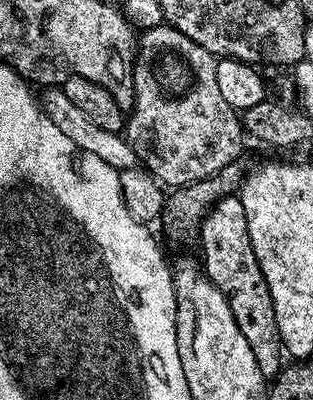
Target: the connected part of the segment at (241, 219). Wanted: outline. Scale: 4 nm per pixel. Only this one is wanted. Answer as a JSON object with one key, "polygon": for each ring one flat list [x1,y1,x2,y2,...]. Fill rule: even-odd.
{"polygon":[[237,194,216,201,207,210,202,218,201,239,200,259,206,276,216,285,216,289,220,289,220,293,224,293,232,309,232,317,236,317,236,325,240,325,240,333,244,333,244,341,248,341,252,357,256,357,263,380,273,380,284,366,284,348,276,325,276,309,252,249,248,237,248,219,244,217,244,205]]}

